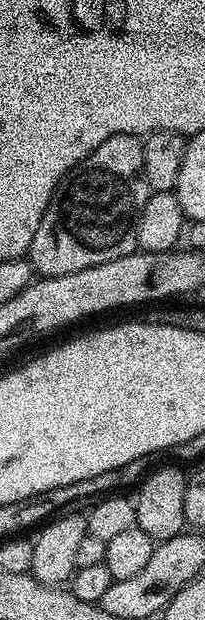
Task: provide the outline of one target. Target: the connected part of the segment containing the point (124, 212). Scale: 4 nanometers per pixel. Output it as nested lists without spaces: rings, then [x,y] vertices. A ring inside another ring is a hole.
[[[137,135],[108,137],[104,145],[97,147],[58,184],[58,189],[54,192],[54,199],[48,205],[40,221],[40,229],[36,229],[36,237],[32,237],[32,245],[28,252],[31,268],[39,276],[49,277],[80,273],[84,269],[104,265],[104,261],[112,261],[117,264],[121,259],[125,260],[133,251],[139,250],[136,237],[138,218],[151,194],[144,173],[142,139]]]

